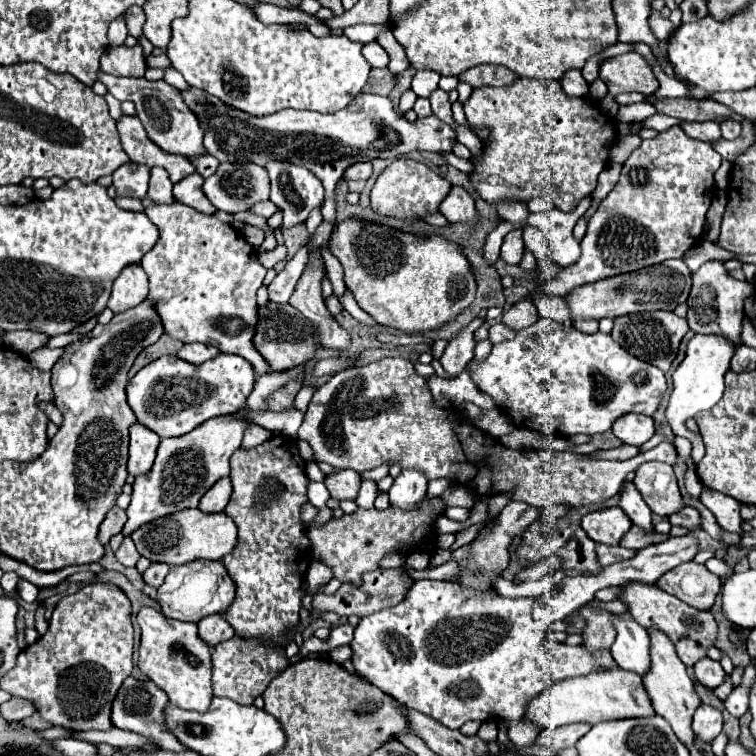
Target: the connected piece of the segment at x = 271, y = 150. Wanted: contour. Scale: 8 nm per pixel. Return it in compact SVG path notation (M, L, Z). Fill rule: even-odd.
M188 87L186 91L180 91L184 103L190 107L190 111L198 117L202 129L204 129L204 149L214 155L220 163L256 163L256 165L266 165L268 161L290 161L294 165L302 165L310 169L326 189L326 197L334 193L336 183L342 179L342 173L358 163L358 161L372 161L376 157L380 159L396 159L400 155L406 155L410 151L452 151L452 141L454 141L454 129L440 121L438 117L430 115L424 119L416 119L416 123L406 121L400 113L394 111L392 103L388 97L382 95L366 95L358 93L354 101L350 101L348 107L336 111L336 113L316 113L316 111L298 111L298 109L282 109L272 115L256 117L250 113L244 113L236 107L230 107L222 103L218 97L198 89L198 87Z

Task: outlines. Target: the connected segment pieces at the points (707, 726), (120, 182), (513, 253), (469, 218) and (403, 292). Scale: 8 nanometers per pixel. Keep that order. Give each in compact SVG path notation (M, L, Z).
M700 705L692 721L694 737L702 743L712 743L722 731L722 713L710 705Z
M126 163L112 173L112 185L116 187L116 195L124 197L136 197L136 199L146 197L148 179L150 169L138 163Z
M522 229L510 231L510 233L504 237L504 245L502 245L502 251L500 251L502 259L504 259L506 263L520 263L522 251L524 251Z
M452 187L446 201L442 201L440 205L440 213L450 223L464 223L468 227L478 225L478 211L476 211L474 199L462 187Z
M348 219L338 223L332 233L330 251L340 259L344 281L352 289L358 305L380 325L404 333L440 329L456 321L476 299L470 261L444 237L420 239L384 225Z

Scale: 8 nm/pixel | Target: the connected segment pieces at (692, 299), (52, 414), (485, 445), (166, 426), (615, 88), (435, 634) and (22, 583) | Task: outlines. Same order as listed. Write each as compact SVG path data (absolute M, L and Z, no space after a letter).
M712 261L702 265L694 277L692 277L692 291L688 297L688 313L686 321L690 325L690 331L702 333L702 335L722 335L730 339L736 347L740 345L742 337L742 321L744 321L744 301L746 297L754 295L754 285L748 281L738 281L728 275L722 263Z
M38 401L38 407L48 415L48 419L50 419L50 421L54 421L54 423L60 427L60 423L62 423L62 419L60 419L60 417L62 417L62 415L58 413L58 409L56 409L52 403L48 403L48 401Z
M400 357L380 359L376 363L364 367L348 367L336 373L330 381L316 389L304 423L298 431L300 439L306 439L314 451L314 461L324 461L336 469L356 469L358 473L376 469L382 463L400 461L402 467L416 467L422 469L428 479L436 477L450 477L456 475L462 485L472 487L478 495L482 493L504 493L514 491L512 499L526 501L534 507L550 507L558 503L568 503L572 507L590 505L596 501L604 501L618 493L626 475L638 465L646 461L664 461L674 465L676 461L676 447L672 443L662 441L658 447L640 453L628 461L596 461L588 455L576 455L572 451L516 451L502 445L498 439L484 435L476 429L460 409L436 409L432 403L432 395L426 387L426 381L416 375L412 363Z
M220 353L202 365L190 365L176 355L164 355L142 367L128 381L126 393L138 423L160 437L180 437L212 417L236 413L254 389L254 379L254 367L238 355Z
M634 51L610 57L600 65L600 79L608 85L608 97L600 101L604 113L614 115L614 97L628 91L638 91L642 95L652 95L658 89L658 81L646 59Z
M692 535L668 537L658 545L640 549L630 561L604 567L598 577L566 577L554 591L544 593L538 599L506 599L494 591L474 591L472 587L464 587L456 581L416 581L404 601L400 601L396 607L360 619L350 643L354 649L352 663L356 671L372 685L392 695L394 699L412 705L412 709L442 721L442 725L448 729L460 729L468 721L500 721L506 717L522 719L528 703L554 681L608 671L616 665L610 649L592 651L582 645L566 645L562 641L554 641L550 637L550 625L556 619L568 617L574 613L574 609L580 609L590 602L598 589L620 585L622 581L656 583L658 577L662 577L666 571L680 563L692 561L696 553L698 541Z
M20 579L16 587L16 592L18 592L19 597L27 603L35 602L39 591L39 587L24 579Z

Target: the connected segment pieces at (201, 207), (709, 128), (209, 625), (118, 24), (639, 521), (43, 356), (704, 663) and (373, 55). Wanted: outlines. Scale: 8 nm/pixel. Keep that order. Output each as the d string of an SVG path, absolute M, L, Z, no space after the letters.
M192 173L192 175L186 175L184 179L180 179L178 183L174 183L174 199L184 203L184 205L190 205L202 213L208 213L212 215L216 209L214 205L210 205L210 201L206 201L206 195L202 193L202 181L204 177L198 175L198 173Z
M704 121L704 123L680 123L680 127L686 131L688 137L694 137L694 139L700 139L700 141L708 141L708 143L716 143L718 139L722 139L722 133L720 133L720 125L716 121Z
M214 613L214 615L198 621L198 631L204 637L204 641L208 641L208 645L212 645L212 647L218 645L218 641L226 641L226 639L234 637L234 629L222 617L222 613Z
M118 17L114 23L110 23L108 45L110 47L120 47L120 45L124 45L126 37L128 37L128 29L126 29L126 23L124 23L124 17Z
M626 483L622 497L620 497L620 509L630 517L630 521L634 525L638 525L640 529L644 529L646 533L654 531L652 525L652 511L650 507L644 503L640 491L634 487L634 483Z
M40 347L36 351L32 351L30 355L26 355L26 359L38 367L40 371L50 371L52 365L60 359L62 355L62 349L48 349L48 347Z
M702 657L696 665L694 665L694 675L700 683L704 683L710 689L716 689L722 681L724 681L724 669L718 661L710 659L710 657Z
M376 41L366 43L366 45L362 47L362 53L364 53L364 57L368 59L368 63L370 63L372 67L382 69L382 67L388 65L388 53L386 53L384 47L382 47L380 43L376 43Z

